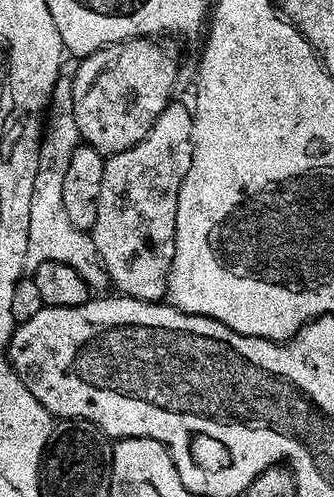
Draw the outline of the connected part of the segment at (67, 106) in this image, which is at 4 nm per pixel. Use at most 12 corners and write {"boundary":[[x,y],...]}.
{"boundary":[[58,78],[32,191],[26,273],[68,263],[107,288],[90,233],[64,211],[64,178],[83,144],[74,78]]}

